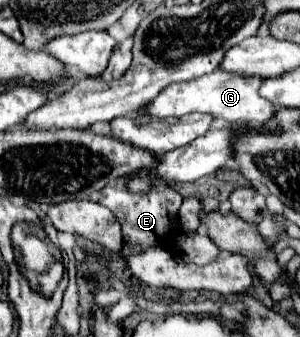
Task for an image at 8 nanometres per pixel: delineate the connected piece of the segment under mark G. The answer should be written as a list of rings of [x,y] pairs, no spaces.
[[[218,71],[208,73],[208,77],[196,77],[196,81],[184,81],[176,85],[168,85],[168,89],[162,89],[152,103],[144,107],[146,115],[150,117],[182,117],[186,113],[208,113],[214,119],[222,119],[228,123],[252,123],[252,125],[262,125],[268,121],[276,109],[270,105],[270,101],[262,99],[258,95],[262,79],[258,77],[236,77],[232,73]]]

